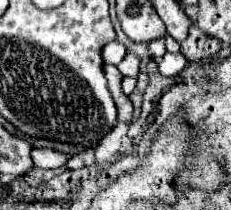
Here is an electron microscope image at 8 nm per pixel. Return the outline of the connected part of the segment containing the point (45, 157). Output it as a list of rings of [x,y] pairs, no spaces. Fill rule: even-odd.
[[[36,148],[32,152],[32,160],[38,168],[62,168],[70,160],[70,156],[52,148]]]

